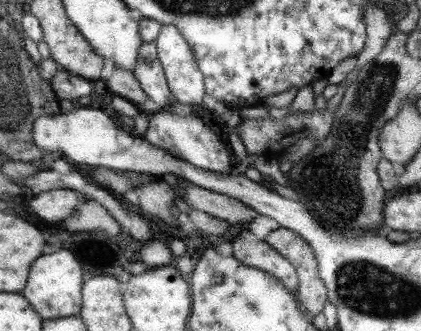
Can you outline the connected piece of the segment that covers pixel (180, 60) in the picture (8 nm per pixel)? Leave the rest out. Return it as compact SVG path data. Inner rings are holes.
M161 25L152 43L158 46L158 59L173 100L180 104L198 104L205 91L203 73L179 29L174 25Z

